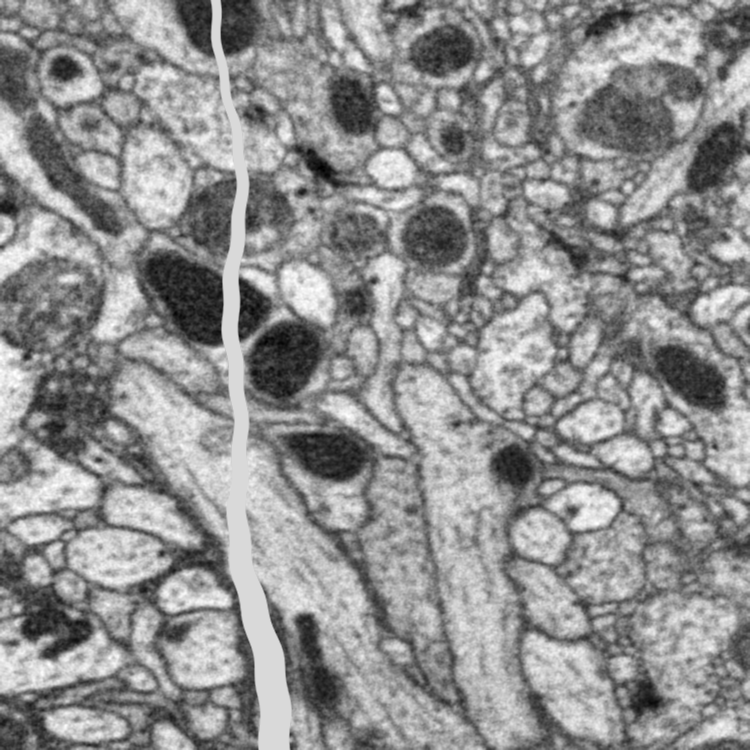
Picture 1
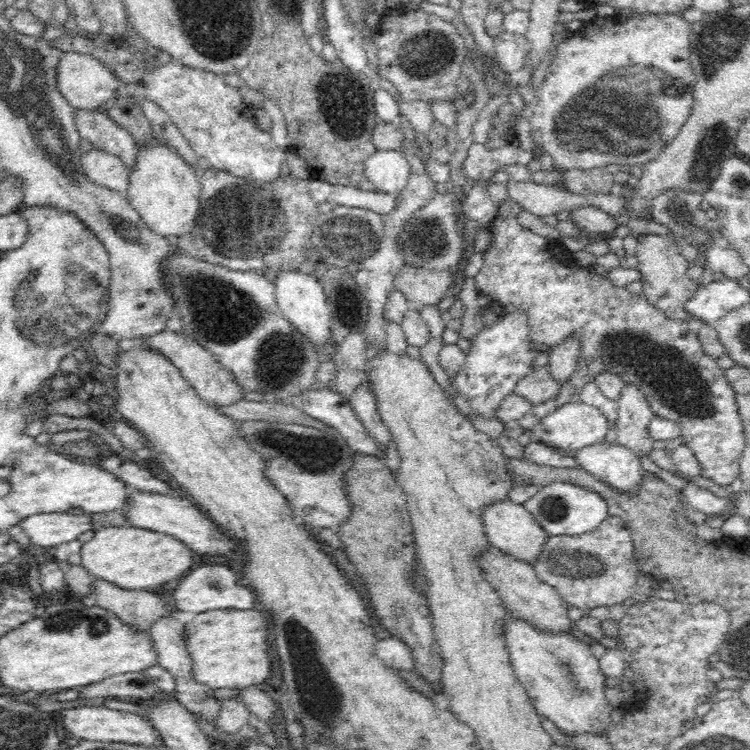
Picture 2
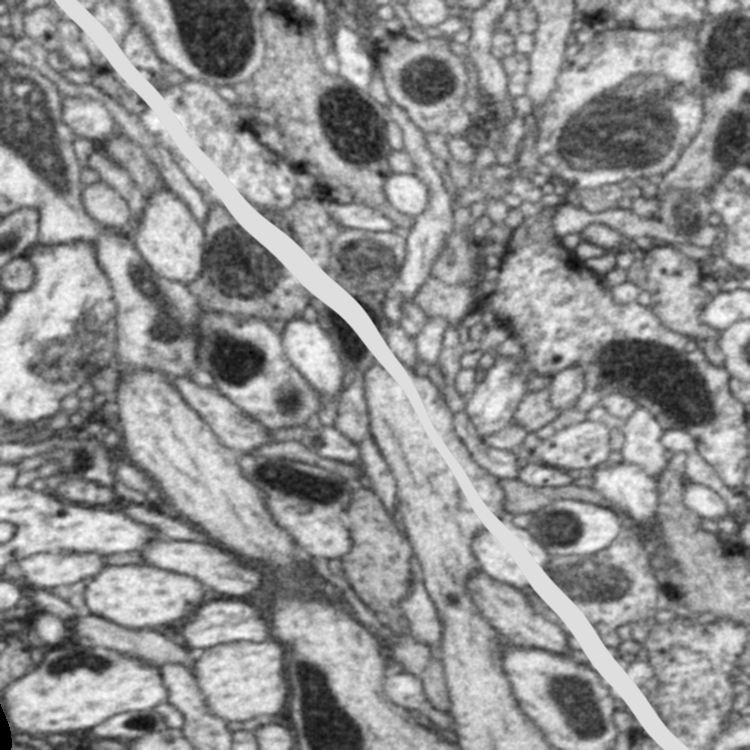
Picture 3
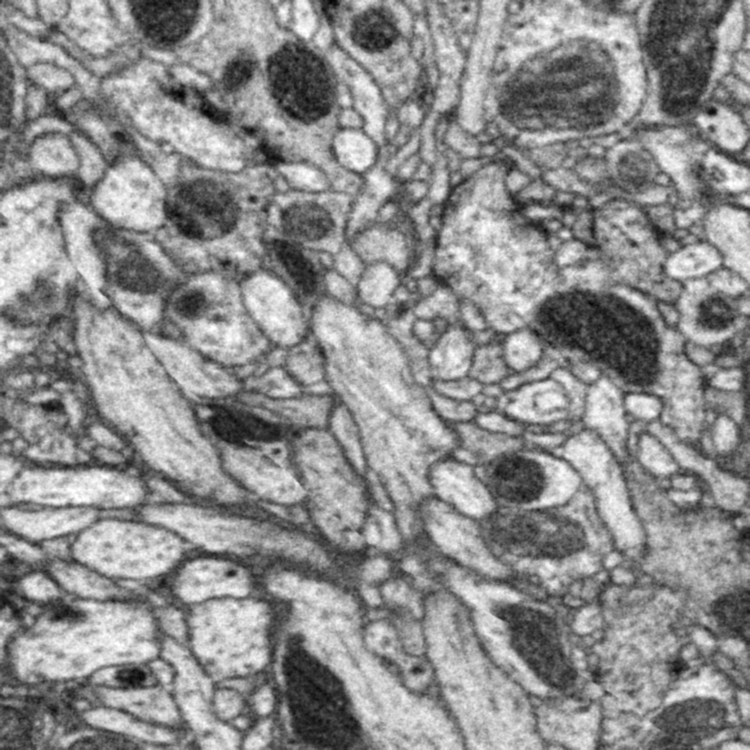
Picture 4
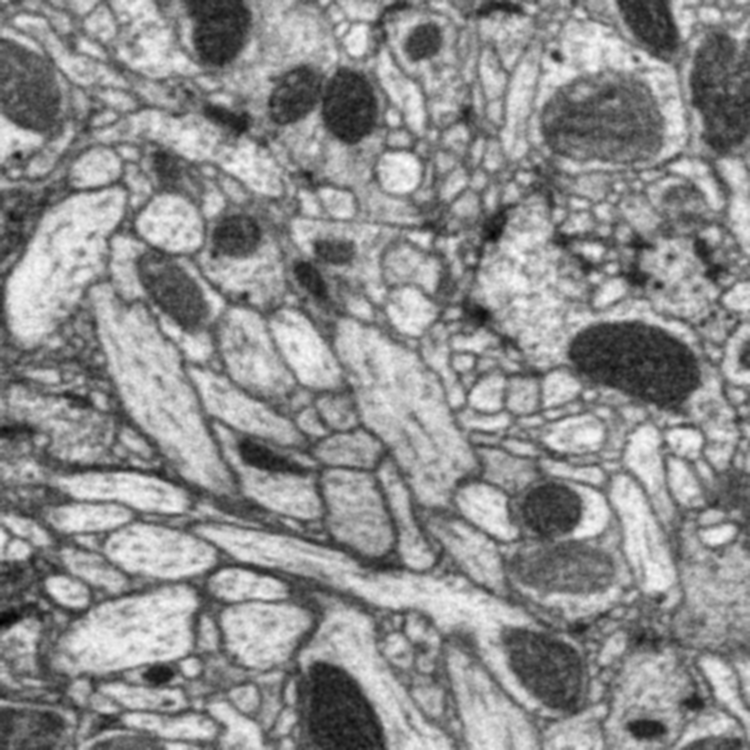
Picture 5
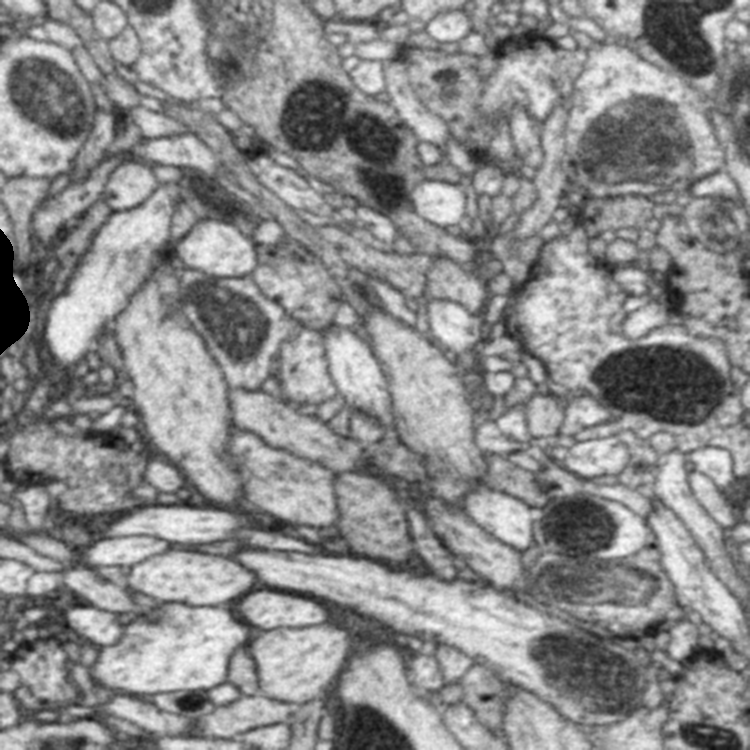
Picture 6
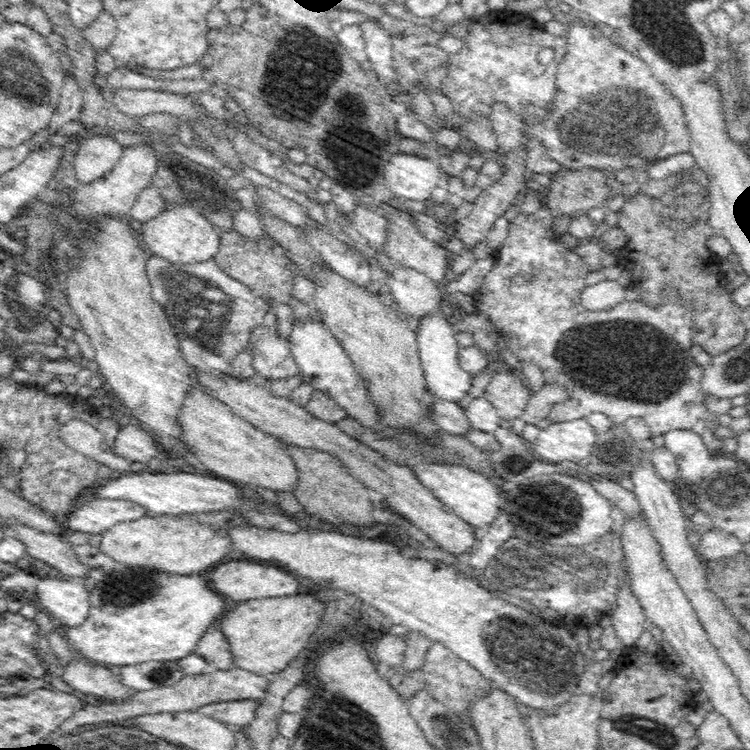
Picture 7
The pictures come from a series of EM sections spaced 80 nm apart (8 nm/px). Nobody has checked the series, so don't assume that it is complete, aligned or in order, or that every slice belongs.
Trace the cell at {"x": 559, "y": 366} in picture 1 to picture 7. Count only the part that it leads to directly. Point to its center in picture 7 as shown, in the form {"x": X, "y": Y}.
{"x": 508, "y": 396}

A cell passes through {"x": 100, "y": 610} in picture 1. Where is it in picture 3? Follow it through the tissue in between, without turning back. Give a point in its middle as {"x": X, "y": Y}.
{"x": 146, "y": 645}

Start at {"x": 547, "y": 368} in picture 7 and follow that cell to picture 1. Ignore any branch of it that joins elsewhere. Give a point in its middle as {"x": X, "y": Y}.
{"x": 706, "y": 386}

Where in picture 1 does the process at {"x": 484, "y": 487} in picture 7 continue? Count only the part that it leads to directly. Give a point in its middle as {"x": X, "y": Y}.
{"x": 535, "y": 535}

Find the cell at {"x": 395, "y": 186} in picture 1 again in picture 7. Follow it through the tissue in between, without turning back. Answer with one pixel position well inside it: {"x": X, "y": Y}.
{"x": 411, "y": 178}

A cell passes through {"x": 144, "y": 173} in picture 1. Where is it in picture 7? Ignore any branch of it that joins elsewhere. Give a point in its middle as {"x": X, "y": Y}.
{"x": 181, "y": 235}

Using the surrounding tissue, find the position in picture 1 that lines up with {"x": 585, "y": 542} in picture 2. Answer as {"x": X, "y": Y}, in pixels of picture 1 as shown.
{"x": 601, "y": 541}

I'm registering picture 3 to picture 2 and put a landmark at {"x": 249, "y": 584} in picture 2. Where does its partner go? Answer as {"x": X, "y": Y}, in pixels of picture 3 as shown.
{"x": 256, "y": 617}

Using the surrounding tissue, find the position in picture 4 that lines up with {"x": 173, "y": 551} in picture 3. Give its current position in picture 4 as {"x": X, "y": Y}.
{"x": 146, "y": 505}

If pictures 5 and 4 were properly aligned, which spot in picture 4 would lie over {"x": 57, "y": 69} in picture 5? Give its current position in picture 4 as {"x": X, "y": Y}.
{"x": 11, "y": 56}

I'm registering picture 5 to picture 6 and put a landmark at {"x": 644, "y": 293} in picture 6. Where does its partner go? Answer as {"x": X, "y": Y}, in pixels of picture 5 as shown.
{"x": 605, "y": 269}

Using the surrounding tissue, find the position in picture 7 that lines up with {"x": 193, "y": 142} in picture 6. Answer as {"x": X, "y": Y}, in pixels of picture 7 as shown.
{"x": 167, "y": 112}

